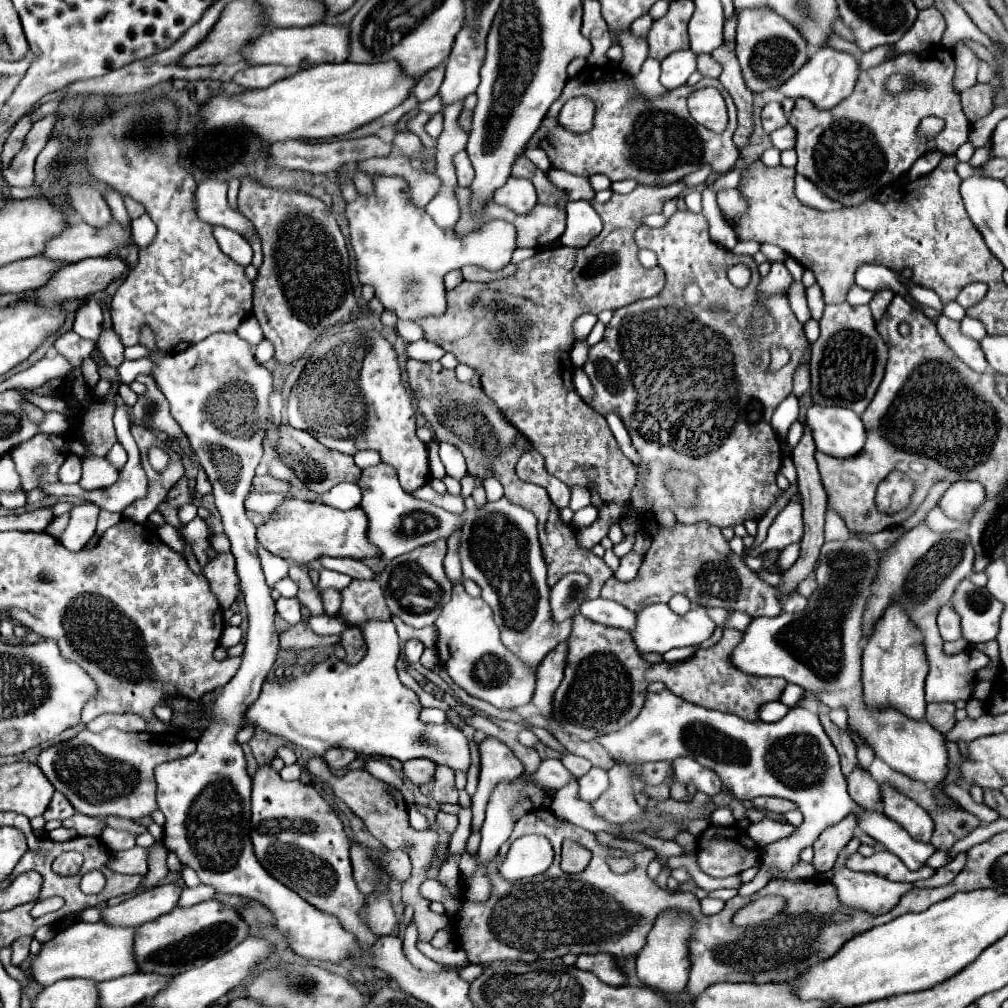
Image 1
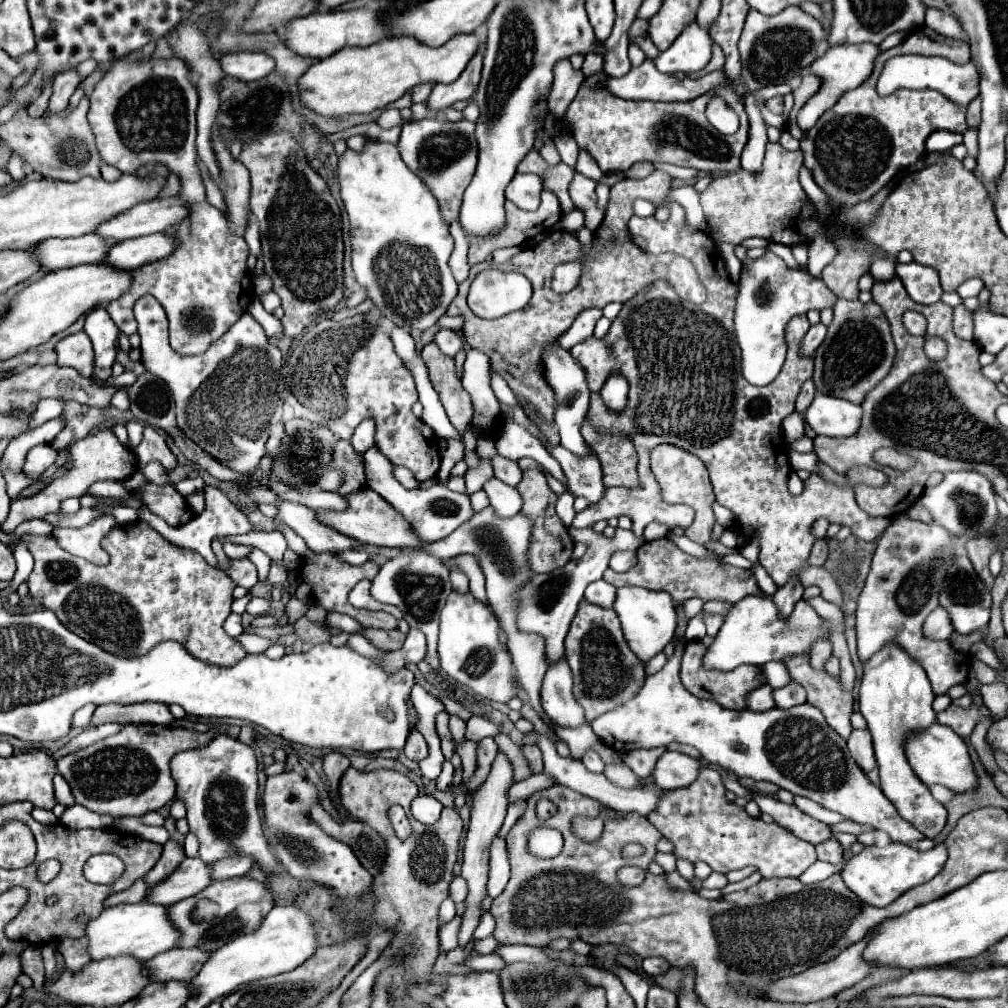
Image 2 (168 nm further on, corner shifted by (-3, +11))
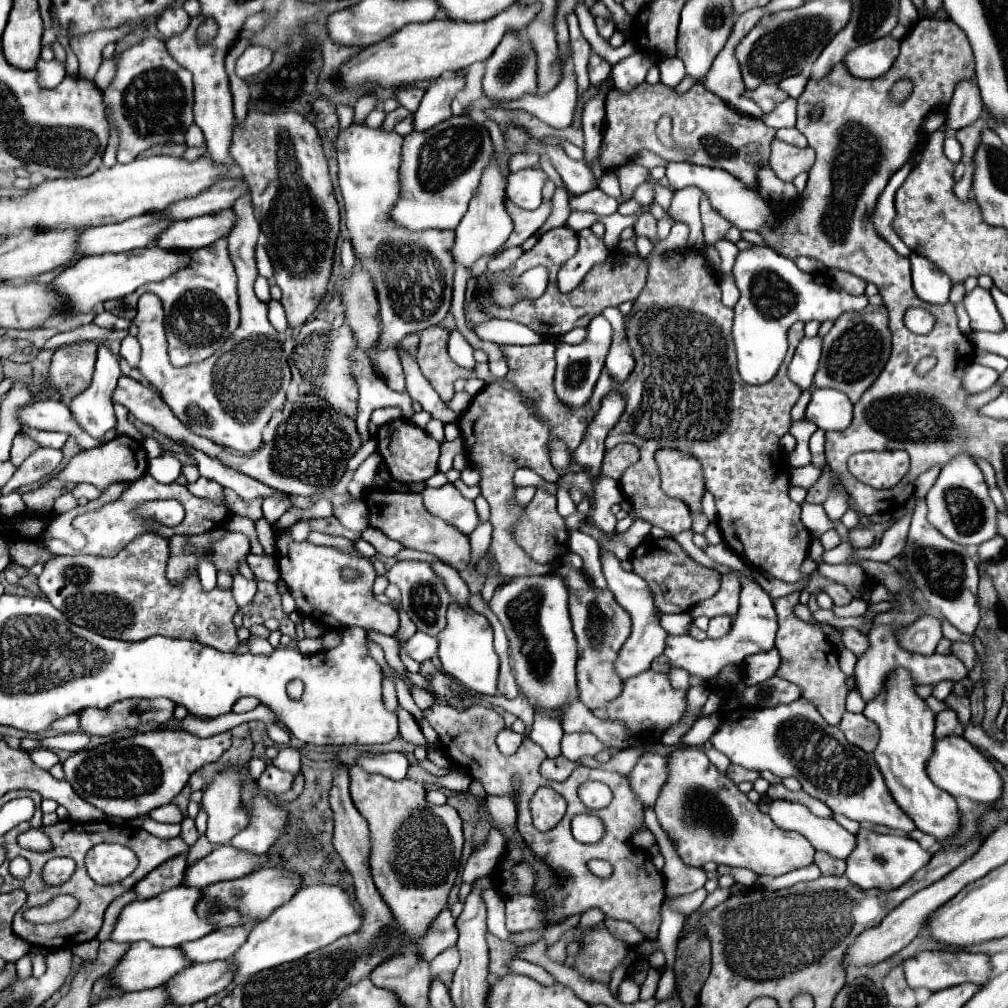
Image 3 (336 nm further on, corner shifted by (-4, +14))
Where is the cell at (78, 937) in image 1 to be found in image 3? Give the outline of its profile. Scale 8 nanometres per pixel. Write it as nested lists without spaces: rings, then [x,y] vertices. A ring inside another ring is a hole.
[[[185,884],[175,886],[155,898],[149,900],[135,900],[129,906],[123,908],[117,926],[111,934],[111,940],[115,942],[139,942],[139,940],[147,940],[153,946],[181,946],[183,942],[189,940],[197,940],[203,938],[207,934],[211,934],[217,926],[215,922],[207,922],[205,918],[199,918],[195,914],[195,904],[199,902],[203,890],[201,888],[189,888]]]

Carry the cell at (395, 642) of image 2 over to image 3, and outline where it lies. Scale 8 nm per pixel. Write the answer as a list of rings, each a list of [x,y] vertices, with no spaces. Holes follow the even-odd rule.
[[[399,608],[399,618],[401,618],[401,626],[399,626],[399,630],[397,630],[395,638],[397,638],[399,642],[403,642],[403,640],[409,640],[409,638],[417,632],[417,628],[413,626],[411,618],[407,616],[407,612],[405,612],[403,608]]]

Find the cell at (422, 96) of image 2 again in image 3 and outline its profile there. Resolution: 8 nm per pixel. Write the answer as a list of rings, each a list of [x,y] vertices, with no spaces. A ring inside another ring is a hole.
[[[401,86],[401,88],[395,92],[395,100],[397,100],[403,108],[415,112],[415,110],[419,108],[419,102],[421,102],[423,94],[425,94],[425,90],[421,90],[421,88],[415,88],[415,86]]]

